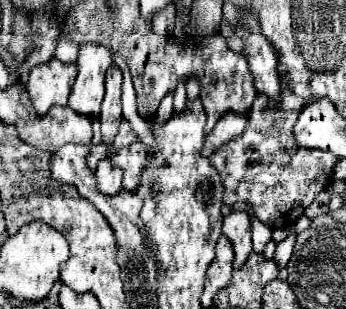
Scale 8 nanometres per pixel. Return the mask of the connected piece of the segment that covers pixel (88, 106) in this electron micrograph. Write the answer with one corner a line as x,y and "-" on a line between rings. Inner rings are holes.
88,45
88,51
84,47
78,55
78,77
72,85
68,107
86,117
98,117
104,99
104,75
112,65
112,53
100,45

